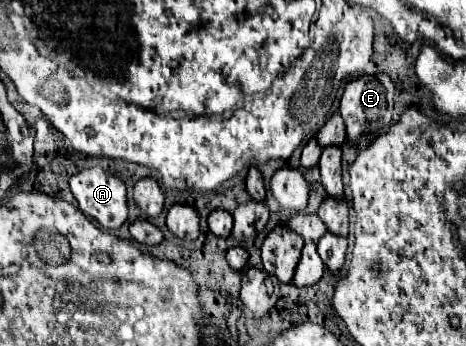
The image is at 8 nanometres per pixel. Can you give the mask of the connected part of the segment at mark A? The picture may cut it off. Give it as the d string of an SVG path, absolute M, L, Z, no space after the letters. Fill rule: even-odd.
M93 166L71 176L69 186L81 212L85 216L95 218L103 228L117 230L127 220L127 190L125 190L125 182L117 174L105 170L103 166Z

